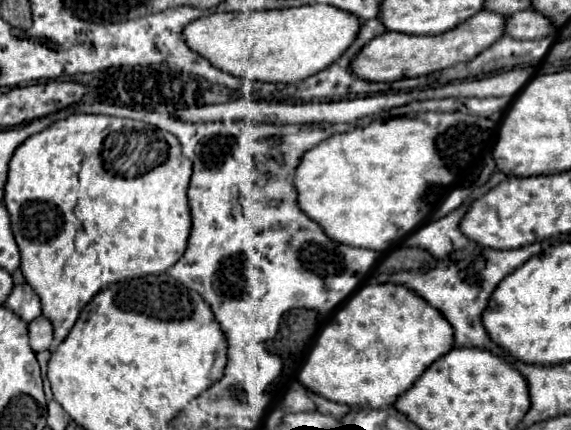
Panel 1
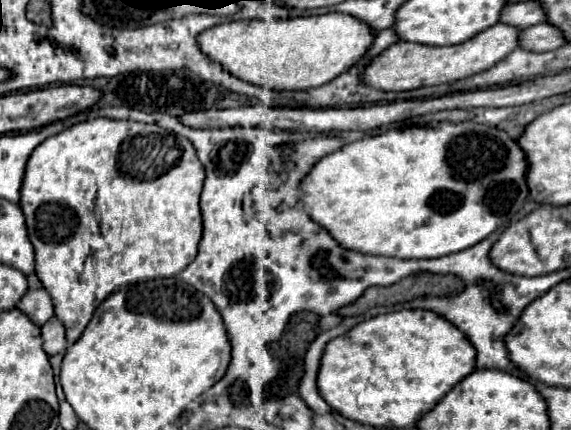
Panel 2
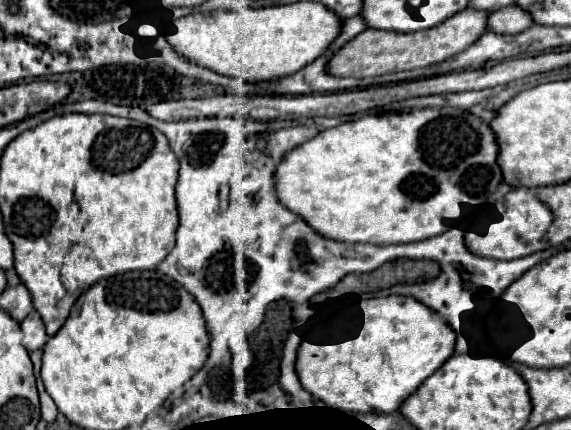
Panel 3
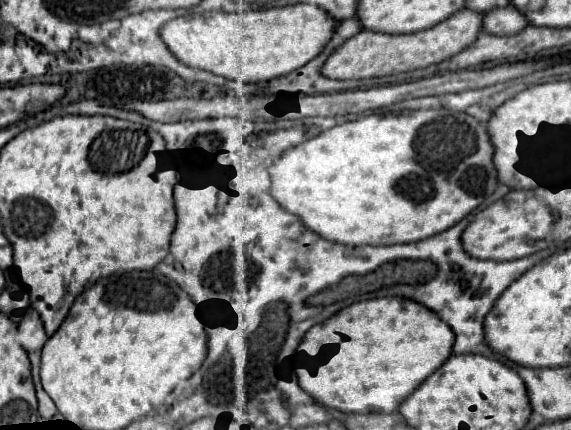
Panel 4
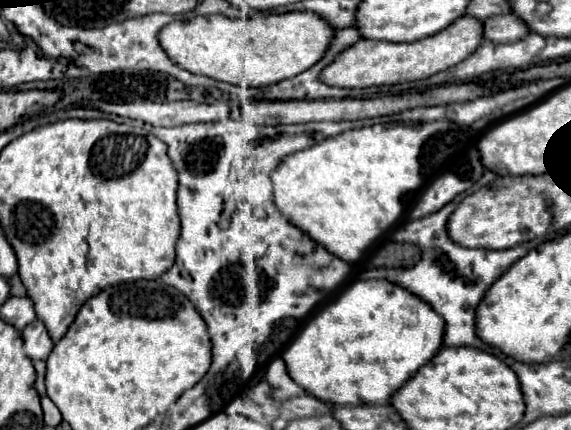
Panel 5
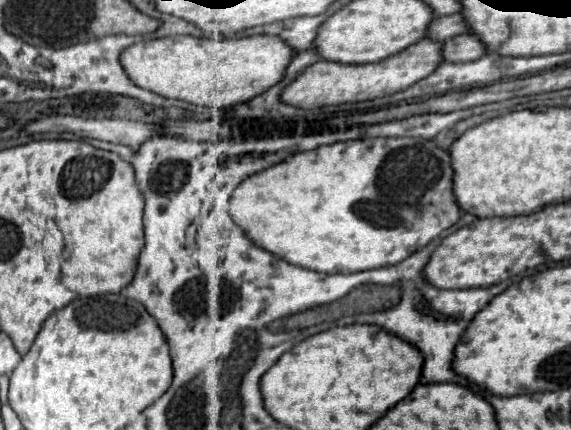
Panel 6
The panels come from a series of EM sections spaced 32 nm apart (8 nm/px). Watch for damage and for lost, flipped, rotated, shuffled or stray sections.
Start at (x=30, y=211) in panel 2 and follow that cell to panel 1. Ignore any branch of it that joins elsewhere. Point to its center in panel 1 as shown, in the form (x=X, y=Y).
(x=96, y=199)

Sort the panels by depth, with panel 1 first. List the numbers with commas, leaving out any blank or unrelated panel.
1, 2, 3, 4, 5, 6

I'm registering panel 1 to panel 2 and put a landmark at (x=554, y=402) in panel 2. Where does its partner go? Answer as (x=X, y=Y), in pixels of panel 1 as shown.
(x=533, y=380)

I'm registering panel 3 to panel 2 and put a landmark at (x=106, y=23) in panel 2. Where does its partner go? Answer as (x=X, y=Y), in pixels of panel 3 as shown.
(x=79, y=16)

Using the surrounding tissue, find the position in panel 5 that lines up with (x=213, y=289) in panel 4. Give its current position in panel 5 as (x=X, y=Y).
(x=223, y=301)

